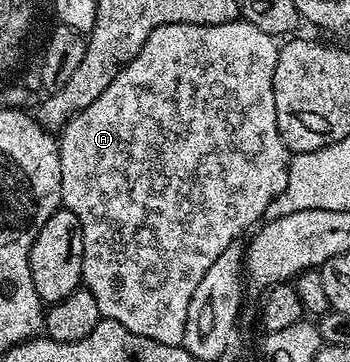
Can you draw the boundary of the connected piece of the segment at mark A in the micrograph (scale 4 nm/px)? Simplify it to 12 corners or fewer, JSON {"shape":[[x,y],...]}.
{"shape":[[165,24],[58,140],[82,284],[180,346],[292,153],[279,41]]}

